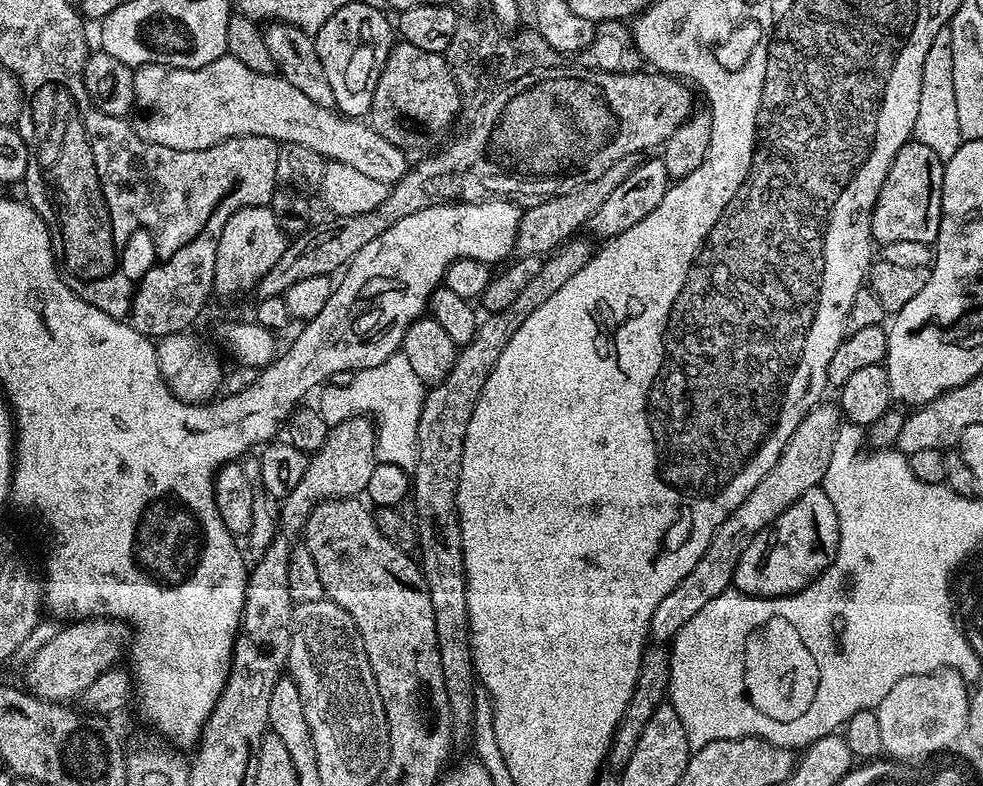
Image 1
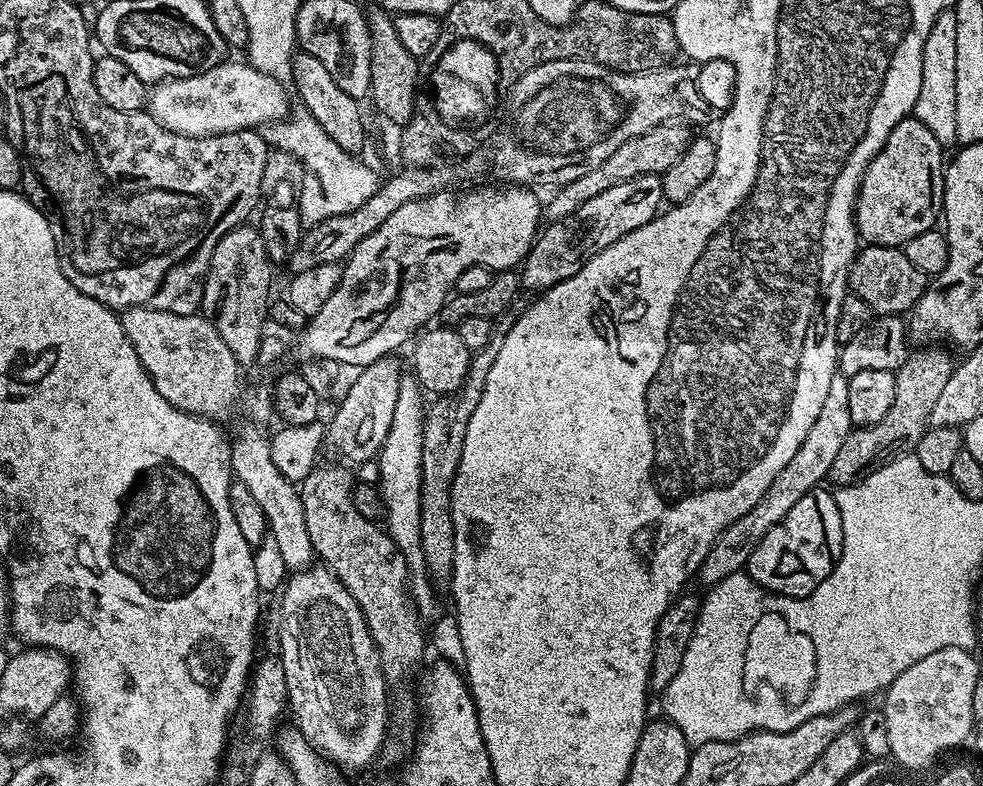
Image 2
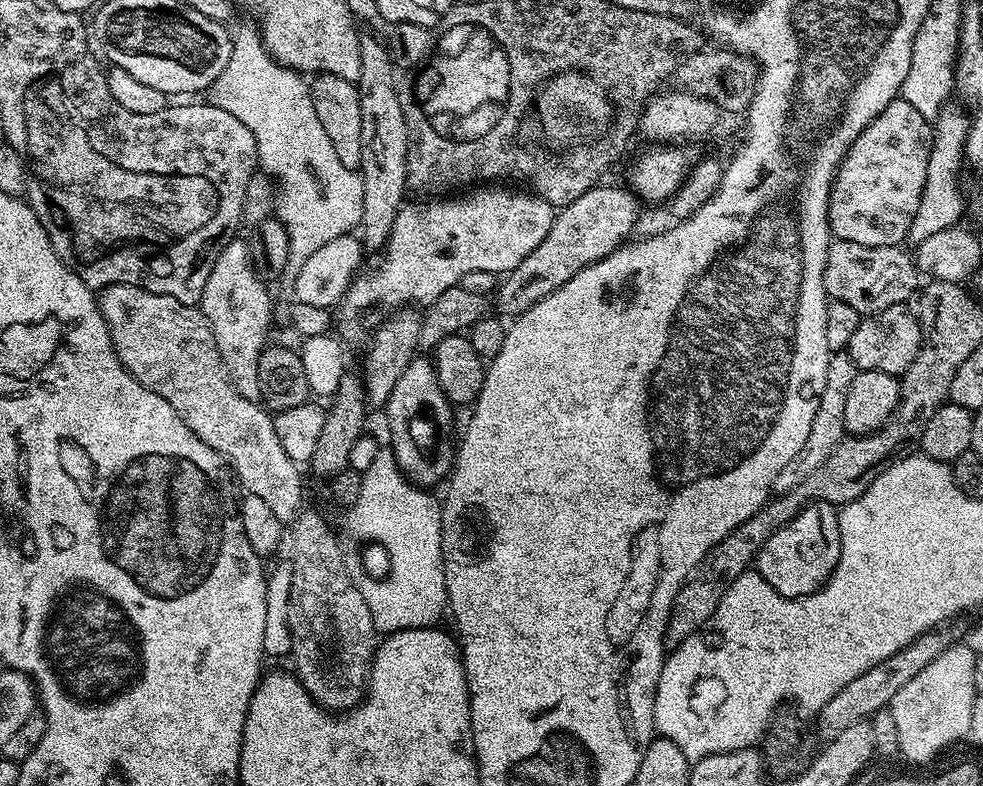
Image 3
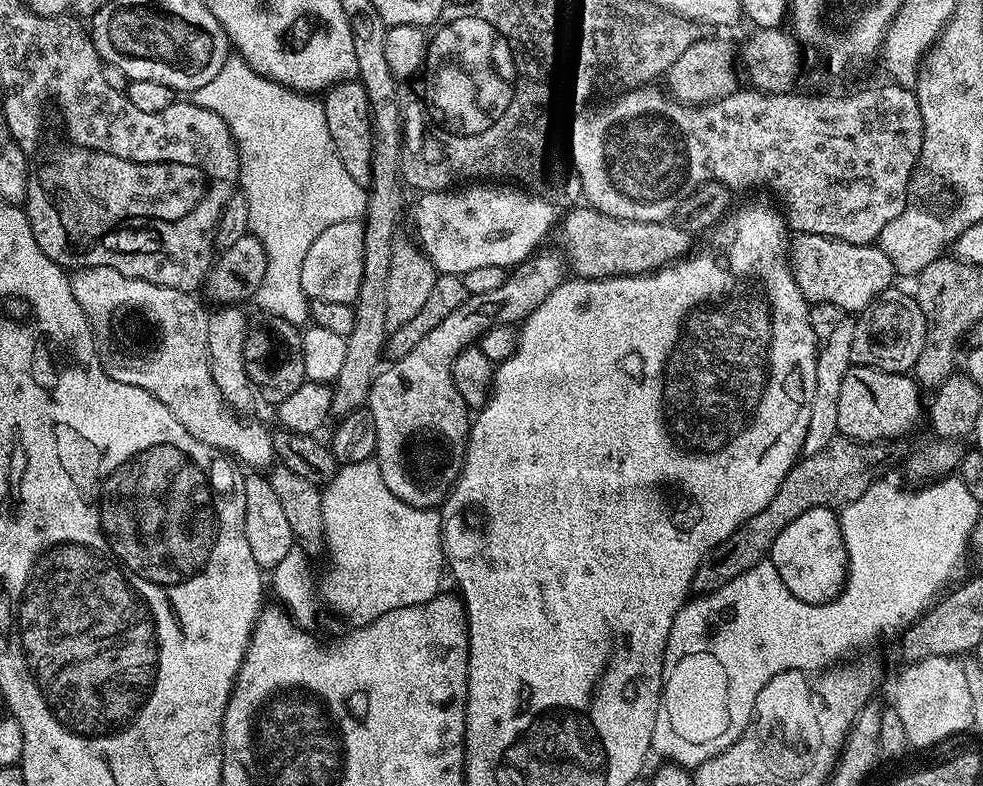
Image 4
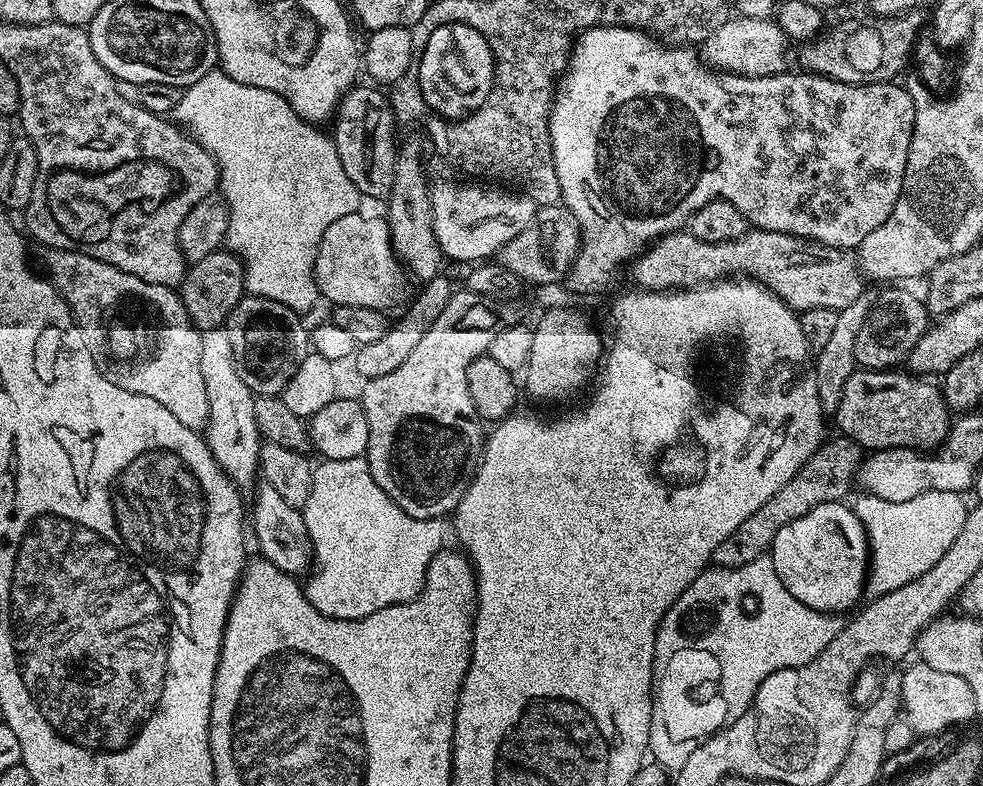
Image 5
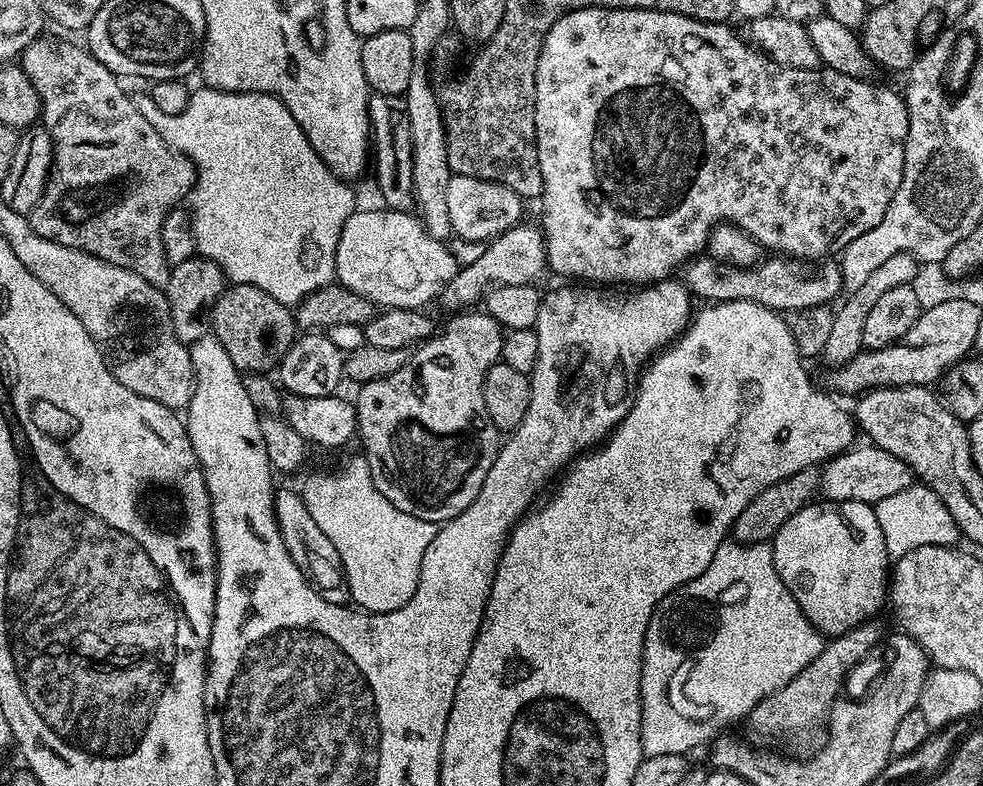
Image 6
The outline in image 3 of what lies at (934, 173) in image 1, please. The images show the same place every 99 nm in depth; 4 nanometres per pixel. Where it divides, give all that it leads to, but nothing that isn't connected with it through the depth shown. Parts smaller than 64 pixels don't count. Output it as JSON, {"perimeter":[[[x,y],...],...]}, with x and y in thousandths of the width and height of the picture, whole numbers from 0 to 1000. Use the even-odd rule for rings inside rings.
{"perimeter":[[[913,125],[905,130],[905,135],[901,135],[901,140],[897,140],[897,145],[893,145],[893,150],[889,150],[889,155],[885,155],[885,160],[881,160],[881,165],[877,165],[877,170],[873,170],[870,181],[863,187],[863,195],[850,219],[850,230],[846,234],[846,251],[842,258],[842,286],[846,289],[846,299],[849,304],[873,308],[873,313],[905,313],[906,316],[919,312],[924,305],[924,294],[934,272],[942,237],[942,214],[946,211],[946,191],[948,190],[948,165],[949,159],[946,154],[938,150],[938,145],[930,135],[926,135],[926,130]]]}

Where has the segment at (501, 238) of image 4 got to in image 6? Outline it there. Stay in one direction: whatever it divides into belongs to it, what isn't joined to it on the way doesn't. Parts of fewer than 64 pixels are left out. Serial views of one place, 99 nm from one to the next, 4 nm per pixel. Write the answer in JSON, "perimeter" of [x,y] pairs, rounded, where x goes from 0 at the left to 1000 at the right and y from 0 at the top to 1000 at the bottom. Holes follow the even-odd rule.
{"perimeter":[[[461,223],[460,230],[454,237],[454,267],[458,272],[458,288],[461,296],[470,305],[487,305],[495,308],[509,300],[515,293],[524,290],[530,284],[534,256],[519,237],[508,234],[502,229],[478,226],[477,224]]]}

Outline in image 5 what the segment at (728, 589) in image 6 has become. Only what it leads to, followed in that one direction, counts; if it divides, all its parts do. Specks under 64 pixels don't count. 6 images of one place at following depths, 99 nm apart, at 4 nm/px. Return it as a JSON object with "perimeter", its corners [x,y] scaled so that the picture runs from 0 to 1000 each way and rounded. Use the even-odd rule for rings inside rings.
{"perimeter":[[[784,706],[772,707],[767,710],[767,715],[750,723],[733,723],[731,720],[717,723],[714,732],[706,735],[706,740],[702,740],[702,746],[689,761],[686,771],[682,771],[682,776],[678,776],[678,781],[667,803],[663,852],[664,856],[669,859],[665,865],[663,922],[661,924],[661,939],[659,940],[659,954],[662,966],[677,980],[692,977],[694,969],[698,969],[698,964],[702,964],[702,959],[706,959],[706,954],[710,954],[710,949],[714,943],[722,939],[726,933],[734,930],[738,924],[745,921],[751,913],[755,913],[755,908],[763,898],[771,873],[775,873],[775,868],[779,861],[791,852],[811,850],[817,845],[823,845],[828,837],[832,837],[832,832],[836,832],[836,827],[840,827],[840,822],[844,822],[848,807],[852,807],[856,798],[857,789],[854,782],[828,777],[827,774],[820,771],[812,761],[808,761],[808,756],[804,756],[800,751],[800,746],[796,746],[796,735],[791,735],[791,725],[787,725]]]}

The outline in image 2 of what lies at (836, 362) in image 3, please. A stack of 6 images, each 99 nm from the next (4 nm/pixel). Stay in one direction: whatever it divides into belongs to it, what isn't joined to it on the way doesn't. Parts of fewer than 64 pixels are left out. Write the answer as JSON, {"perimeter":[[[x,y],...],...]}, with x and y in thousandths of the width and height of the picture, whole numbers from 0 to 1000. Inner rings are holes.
{"perimeter":[[[851,476],[844,481],[840,506],[836,510],[836,522],[832,522],[828,542],[824,542],[824,550],[820,552],[820,557],[816,557],[812,578],[808,578],[808,583],[804,583],[804,588],[796,593],[796,598],[791,598],[791,608],[783,613],[783,623],[779,623],[776,634],[762,651],[755,654],[755,659],[743,664],[743,669],[736,672],[722,695],[718,710],[712,716],[710,729],[710,738],[713,738],[716,746],[734,740],[734,735],[743,735],[743,730],[754,726],[760,719],[766,697],[771,690],[775,690],[775,684],[779,684],[781,676],[791,669],[815,634],[820,634],[820,628],[835,620],[843,609],[848,581],[857,569],[857,562],[861,562],[861,552],[865,552],[869,543],[865,532],[864,501],[862,478]]]}

